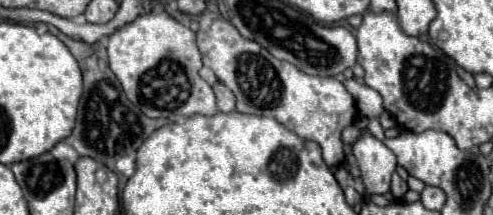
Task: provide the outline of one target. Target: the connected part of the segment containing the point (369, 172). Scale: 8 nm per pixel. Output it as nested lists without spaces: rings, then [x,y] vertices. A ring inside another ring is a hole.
[[[367,117],[357,119],[357,127],[359,127],[361,135],[353,143],[353,155],[359,163],[361,179],[367,189],[365,193],[385,195],[389,191],[389,183],[391,183],[391,175],[397,167],[397,159],[383,141],[379,141],[377,137],[373,137],[369,133],[367,123],[369,123]]]

